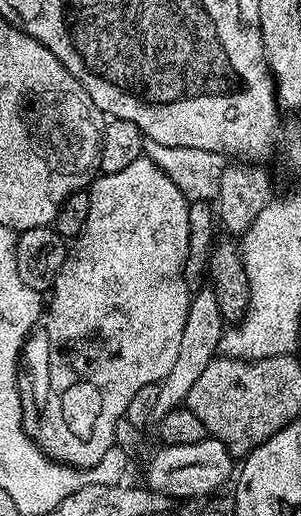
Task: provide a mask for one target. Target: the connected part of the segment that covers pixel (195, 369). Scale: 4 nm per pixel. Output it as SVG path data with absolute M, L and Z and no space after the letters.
M201 287L191 294L186 315L186 327L182 327L182 347L178 347L178 359L174 359L174 367L170 367L170 375L166 375L158 391L158 403L154 403L153 418L159 419L170 411L181 408L185 404L190 387L194 387L194 379L206 371L206 367L217 356L220 339L224 334L226 322L220 314L214 291L210 287Z

